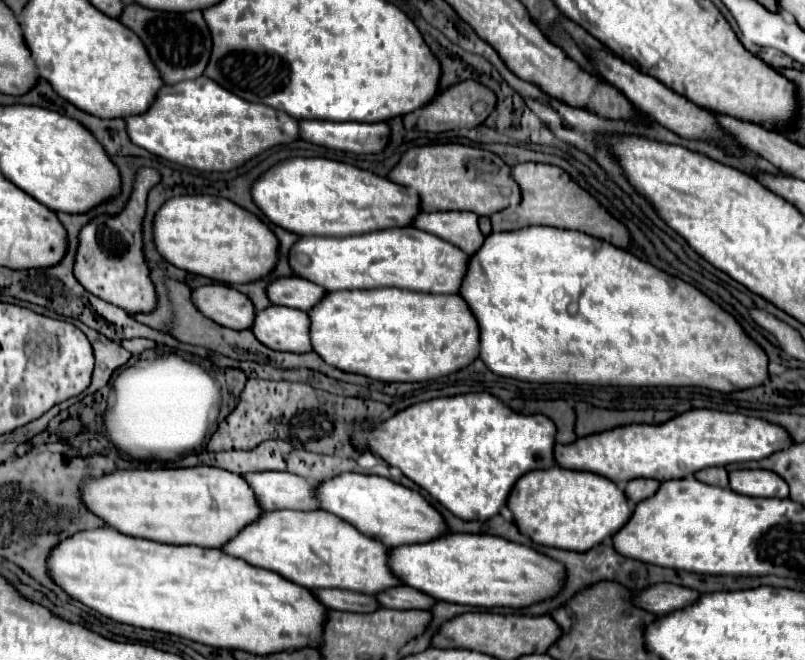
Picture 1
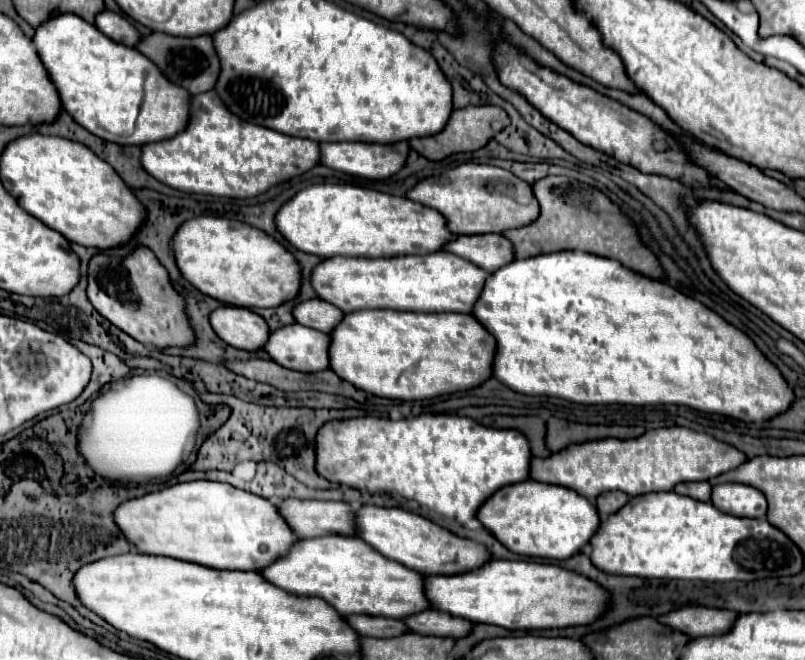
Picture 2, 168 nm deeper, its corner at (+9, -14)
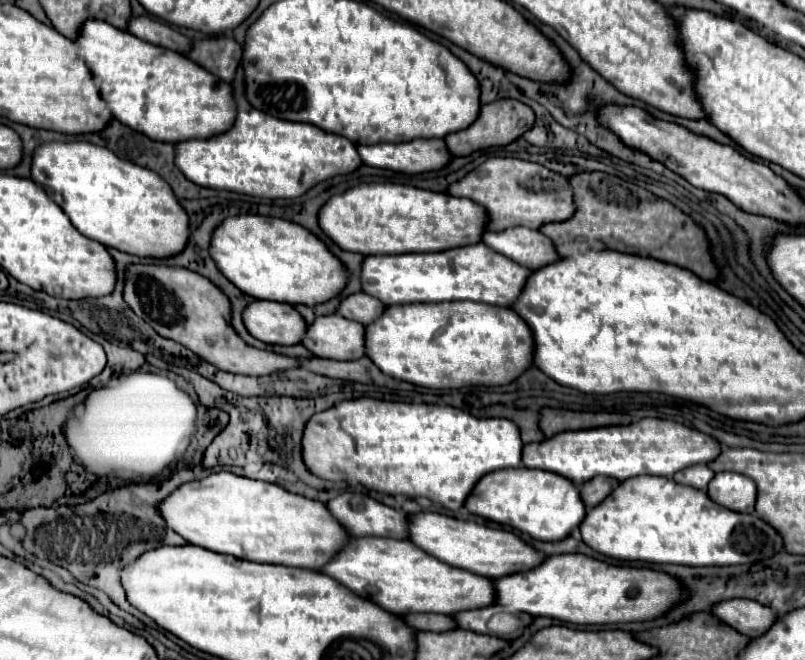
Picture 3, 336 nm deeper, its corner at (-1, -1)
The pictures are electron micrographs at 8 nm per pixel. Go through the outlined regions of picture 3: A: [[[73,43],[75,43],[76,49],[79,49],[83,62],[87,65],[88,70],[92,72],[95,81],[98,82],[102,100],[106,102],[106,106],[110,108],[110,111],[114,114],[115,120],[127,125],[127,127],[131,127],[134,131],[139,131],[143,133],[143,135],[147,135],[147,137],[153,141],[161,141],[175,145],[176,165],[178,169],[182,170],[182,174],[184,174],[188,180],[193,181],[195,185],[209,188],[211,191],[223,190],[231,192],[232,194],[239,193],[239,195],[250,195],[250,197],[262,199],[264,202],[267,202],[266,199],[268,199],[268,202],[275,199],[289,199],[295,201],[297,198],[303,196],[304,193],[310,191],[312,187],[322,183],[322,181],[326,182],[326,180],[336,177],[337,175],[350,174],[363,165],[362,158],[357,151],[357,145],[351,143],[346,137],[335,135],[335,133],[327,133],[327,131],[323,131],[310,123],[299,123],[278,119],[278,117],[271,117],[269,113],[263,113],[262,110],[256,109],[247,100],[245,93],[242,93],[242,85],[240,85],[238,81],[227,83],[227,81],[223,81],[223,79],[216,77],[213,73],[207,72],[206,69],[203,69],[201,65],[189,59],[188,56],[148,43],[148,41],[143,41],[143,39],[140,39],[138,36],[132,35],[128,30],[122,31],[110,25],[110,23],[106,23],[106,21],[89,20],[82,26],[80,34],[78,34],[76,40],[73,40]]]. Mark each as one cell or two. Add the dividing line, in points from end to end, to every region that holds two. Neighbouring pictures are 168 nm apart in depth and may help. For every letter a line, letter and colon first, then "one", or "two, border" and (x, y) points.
A: two, border (232, 83), (236, 104), (232, 126), (219, 134), (189, 138), (175, 145)

